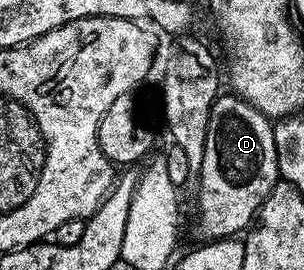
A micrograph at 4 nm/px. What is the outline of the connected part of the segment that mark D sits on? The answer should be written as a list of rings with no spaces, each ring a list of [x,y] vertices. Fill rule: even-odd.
[[[222,93],[214,101],[214,105],[210,108],[210,121],[206,125],[206,149],[202,152],[202,165],[200,166],[200,174],[198,176],[198,182],[200,182],[200,231],[204,234],[203,238],[205,240],[211,241],[236,237],[239,236],[239,231],[241,233],[247,232],[253,226],[256,216],[260,214],[260,207],[266,201],[272,186],[278,181],[274,133],[272,132],[273,126],[273,120],[268,119],[258,109],[254,109],[254,105],[250,105],[245,99],[240,98],[235,93]]]

